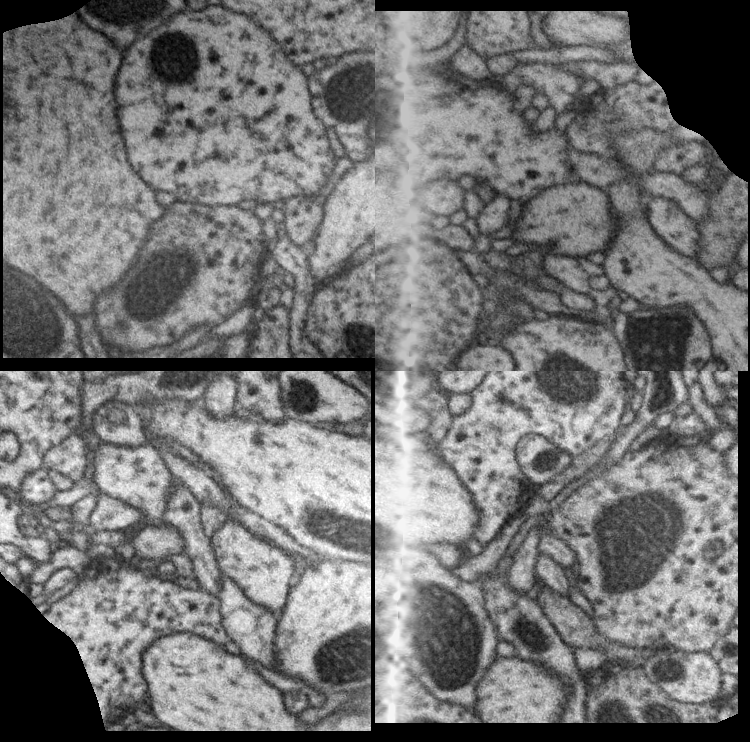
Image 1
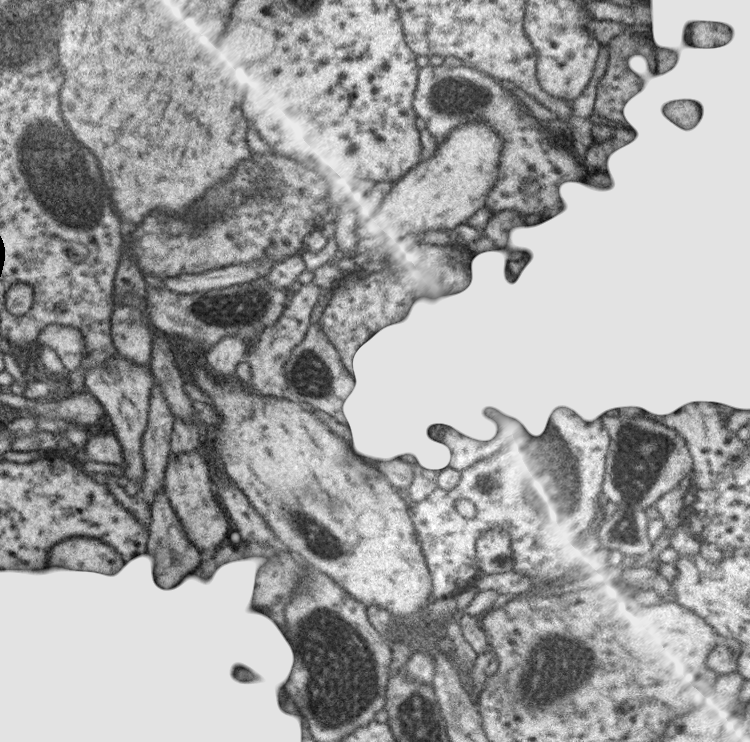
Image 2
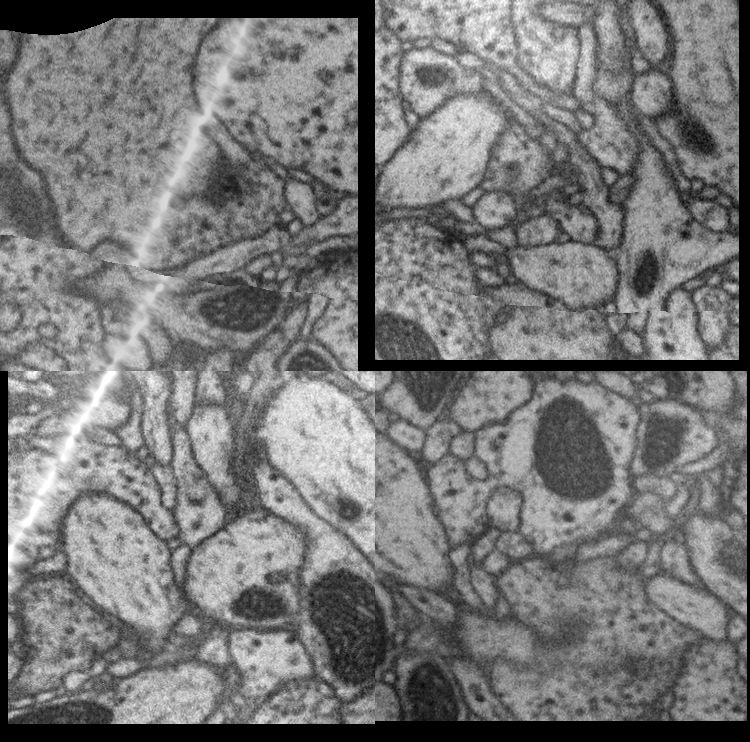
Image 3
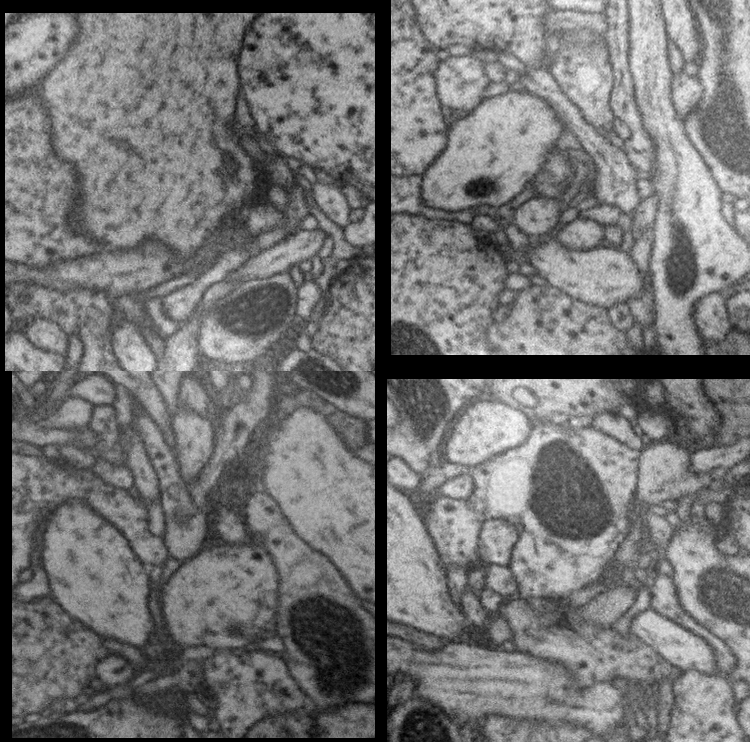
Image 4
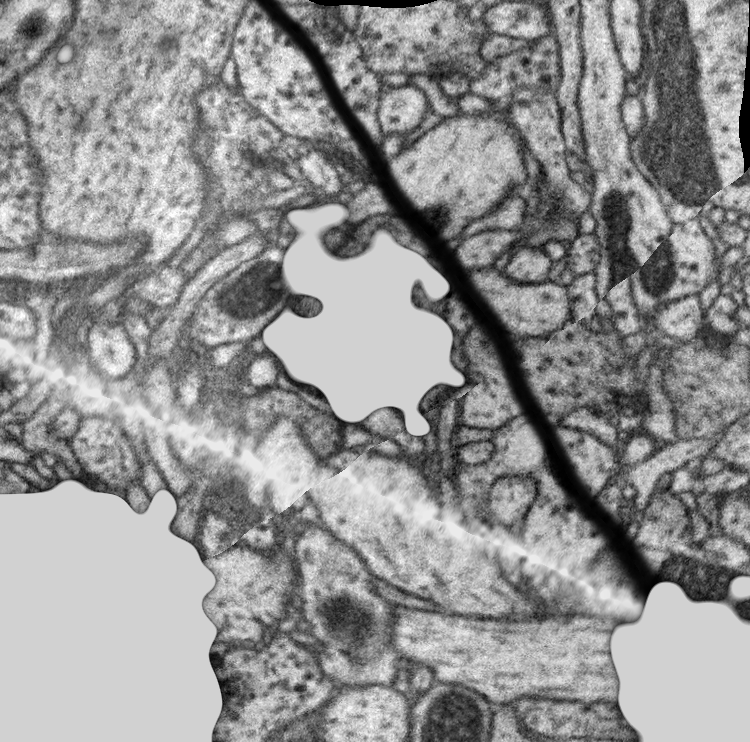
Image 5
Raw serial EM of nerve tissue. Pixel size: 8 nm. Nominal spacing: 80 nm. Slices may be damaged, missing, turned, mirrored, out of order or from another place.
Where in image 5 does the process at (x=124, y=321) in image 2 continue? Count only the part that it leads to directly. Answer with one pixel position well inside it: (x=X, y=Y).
(x=110, y=349)

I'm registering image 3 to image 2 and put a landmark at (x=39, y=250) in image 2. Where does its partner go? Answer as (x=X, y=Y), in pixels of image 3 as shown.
(x=26, y=272)

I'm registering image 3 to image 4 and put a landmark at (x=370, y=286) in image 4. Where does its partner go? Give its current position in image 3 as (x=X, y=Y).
(x=337, y=277)

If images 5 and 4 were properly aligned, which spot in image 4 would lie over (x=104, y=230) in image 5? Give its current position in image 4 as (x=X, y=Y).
(x=122, y=245)

